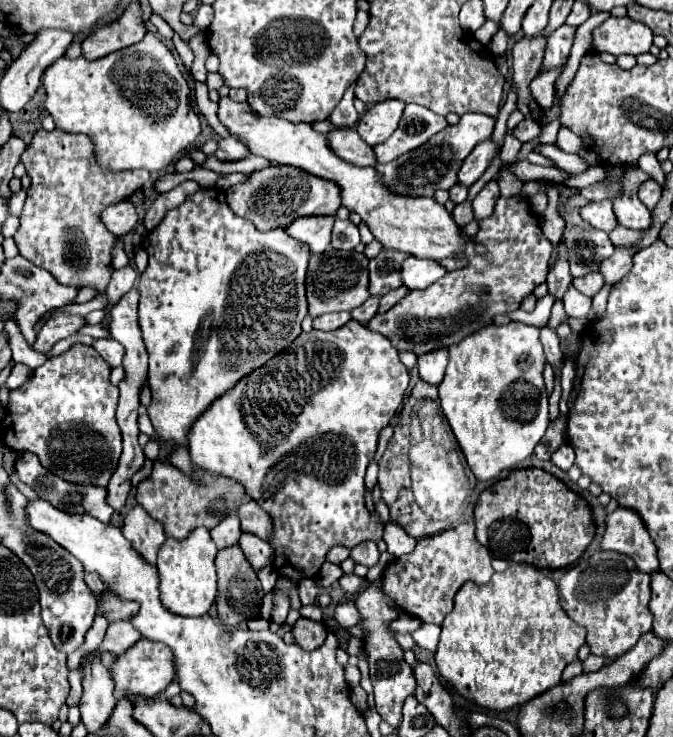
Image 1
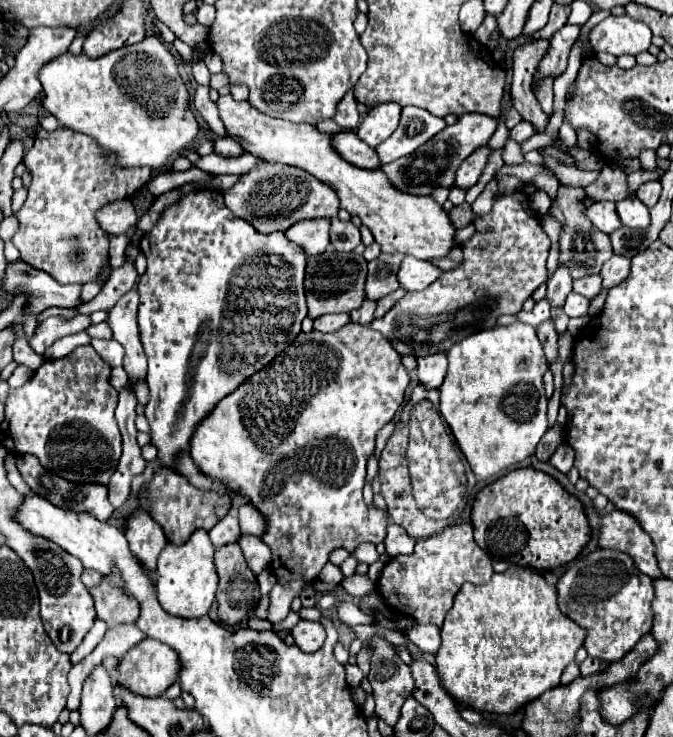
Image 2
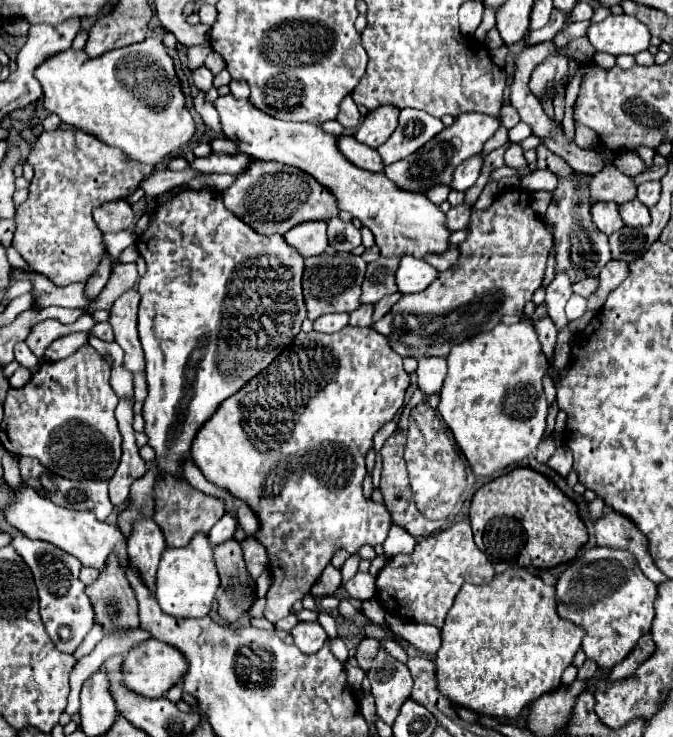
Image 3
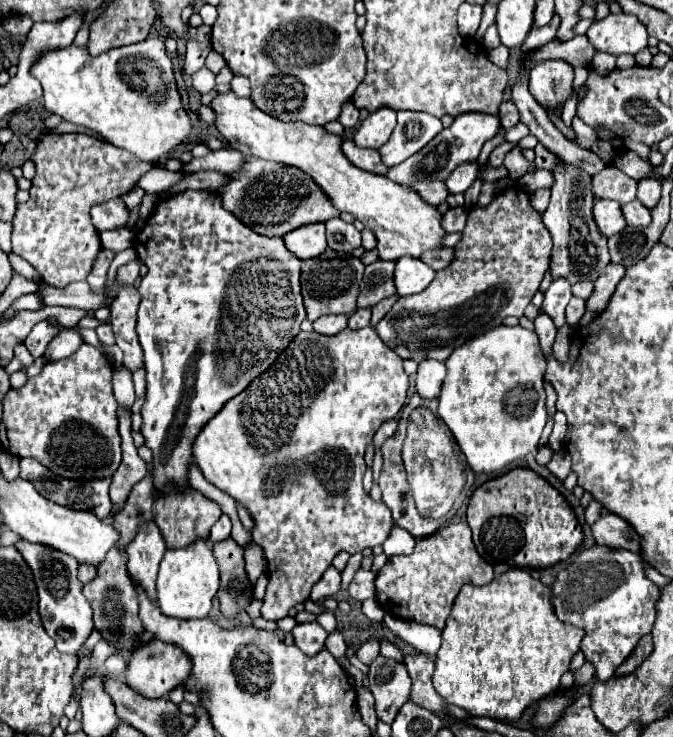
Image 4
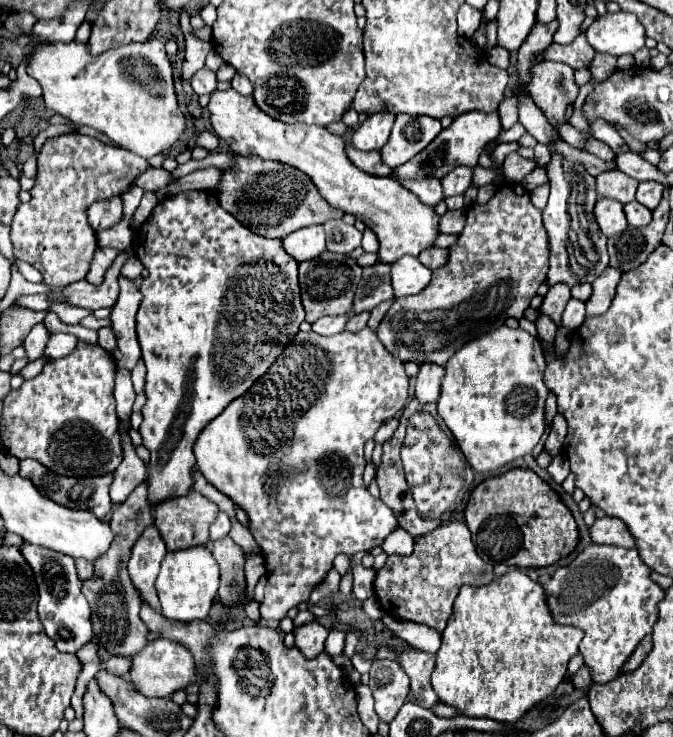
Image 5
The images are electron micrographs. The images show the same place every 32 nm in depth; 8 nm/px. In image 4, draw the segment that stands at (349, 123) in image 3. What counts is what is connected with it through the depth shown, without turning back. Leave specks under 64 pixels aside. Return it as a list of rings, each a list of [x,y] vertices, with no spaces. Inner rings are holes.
[[[348,100],[348,102],[344,104],[344,108],[342,108],[342,112],[340,112],[338,122],[340,122],[346,130],[350,130],[350,128],[356,128],[356,126],[358,126],[358,122],[360,122],[360,114],[358,114],[358,108],[352,104],[352,100]]]

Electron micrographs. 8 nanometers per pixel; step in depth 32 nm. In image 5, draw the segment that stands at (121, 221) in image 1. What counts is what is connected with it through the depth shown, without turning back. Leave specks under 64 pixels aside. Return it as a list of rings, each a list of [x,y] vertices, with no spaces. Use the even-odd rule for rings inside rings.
[[[114,196],[110,200],[102,200],[102,202],[94,202],[88,208],[88,222],[96,232],[112,228],[122,218],[124,218],[124,210],[122,210],[122,198],[120,196]]]

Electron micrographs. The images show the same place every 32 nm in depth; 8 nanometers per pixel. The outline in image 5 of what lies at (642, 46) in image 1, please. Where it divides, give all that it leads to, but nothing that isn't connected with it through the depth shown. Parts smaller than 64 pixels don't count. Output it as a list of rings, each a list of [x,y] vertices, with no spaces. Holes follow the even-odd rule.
[[[618,12],[598,16],[586,30],[588,44],[596,52],[608,52],[612,56],[636,54],[644,48],[646,32],[634,14]]]

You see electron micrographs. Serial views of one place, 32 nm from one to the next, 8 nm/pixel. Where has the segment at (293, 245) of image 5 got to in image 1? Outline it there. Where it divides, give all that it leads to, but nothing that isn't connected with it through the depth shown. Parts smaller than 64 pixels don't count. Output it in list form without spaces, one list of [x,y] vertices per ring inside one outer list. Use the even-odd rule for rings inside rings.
[[[302,216],[296,218],[286,230],[292,238],[308,244],[314,254],[320,254],[330,246],[334,220],[336,216]]]

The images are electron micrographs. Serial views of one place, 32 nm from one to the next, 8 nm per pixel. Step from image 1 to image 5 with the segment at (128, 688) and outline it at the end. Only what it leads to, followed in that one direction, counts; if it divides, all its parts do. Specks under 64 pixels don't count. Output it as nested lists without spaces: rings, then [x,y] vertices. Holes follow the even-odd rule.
[[[164,638],[152,640],[152,642],[148,642],[148,648],[144,648],[144,652],[140,652],[140,656],[132,656],[128,680],[132,680],[132,684],[136,684],[136,688],[140,688],[140,692],[144,692],[144,696],[156,696],[156,698],[170,696],[176,690],[188,688],[196,680],[194,658],[184,646],[180,646],[172,640],[164,640]]]

